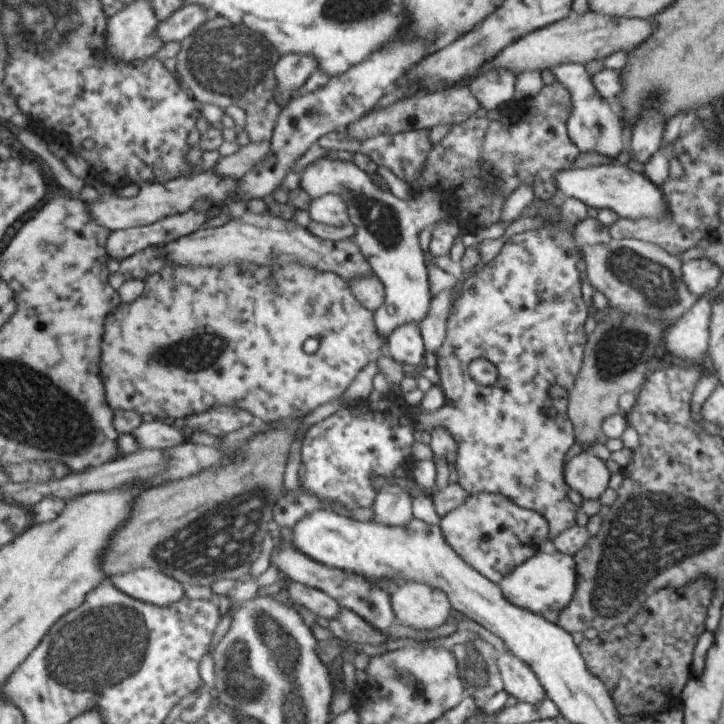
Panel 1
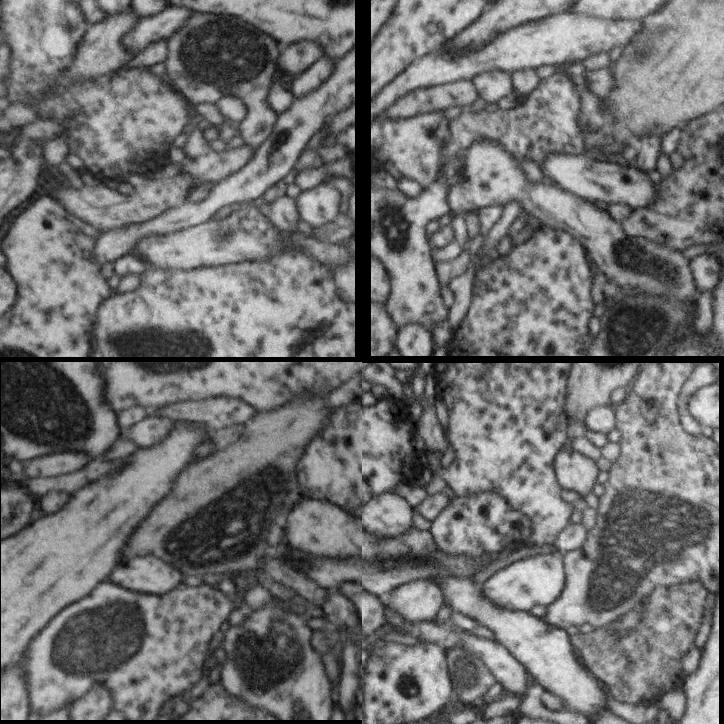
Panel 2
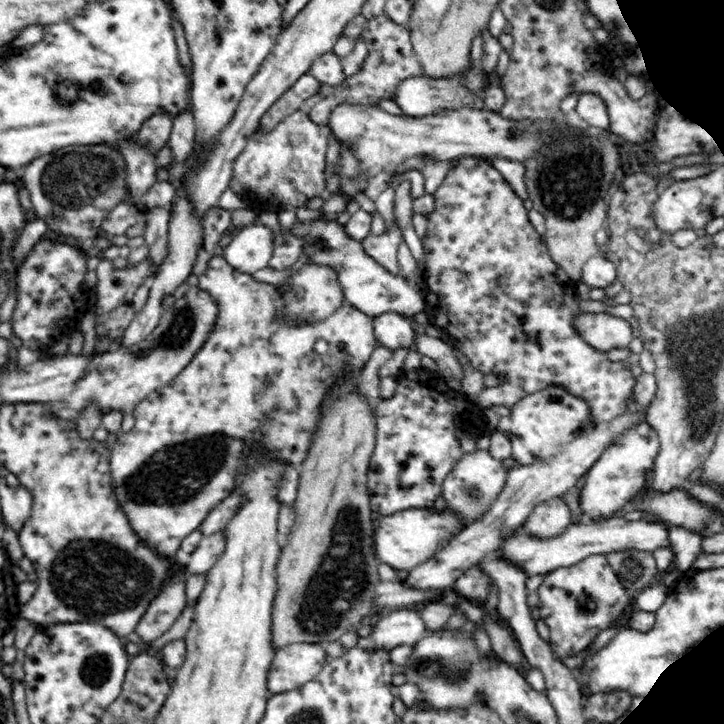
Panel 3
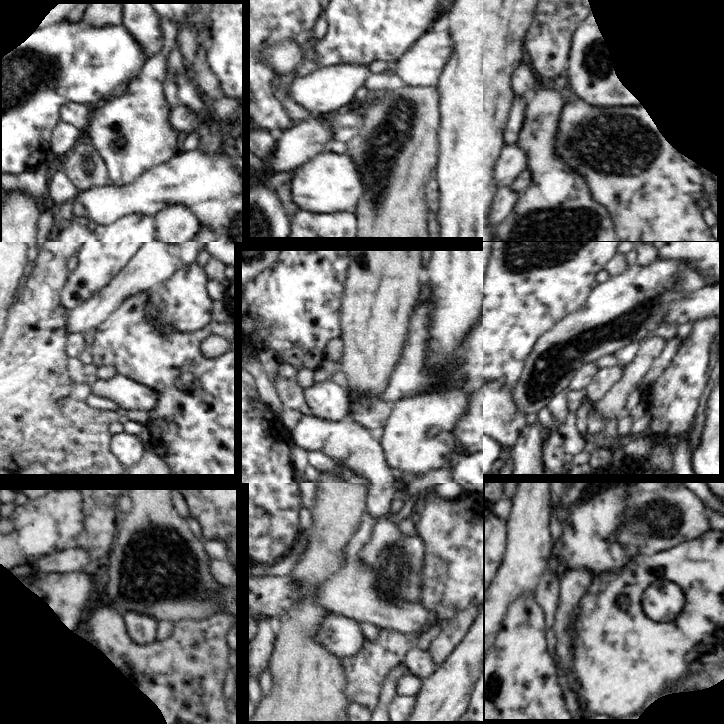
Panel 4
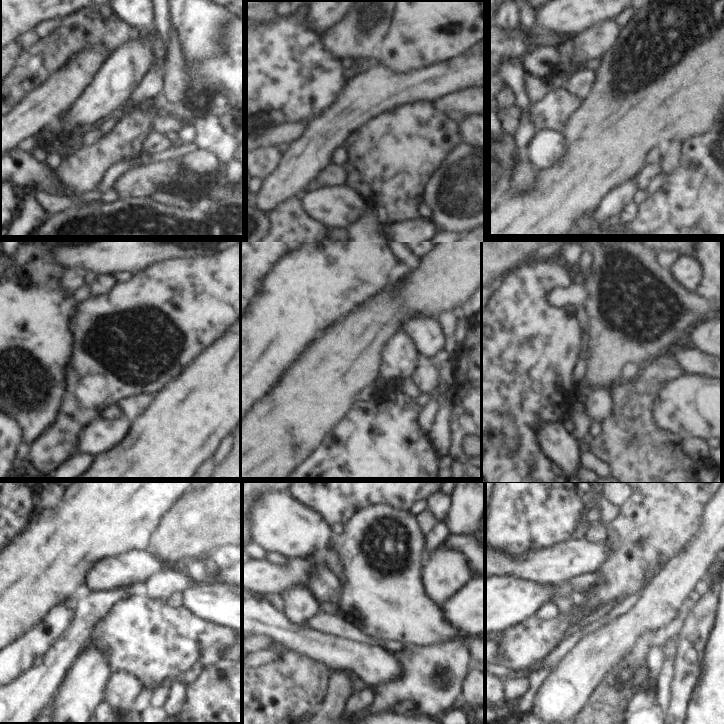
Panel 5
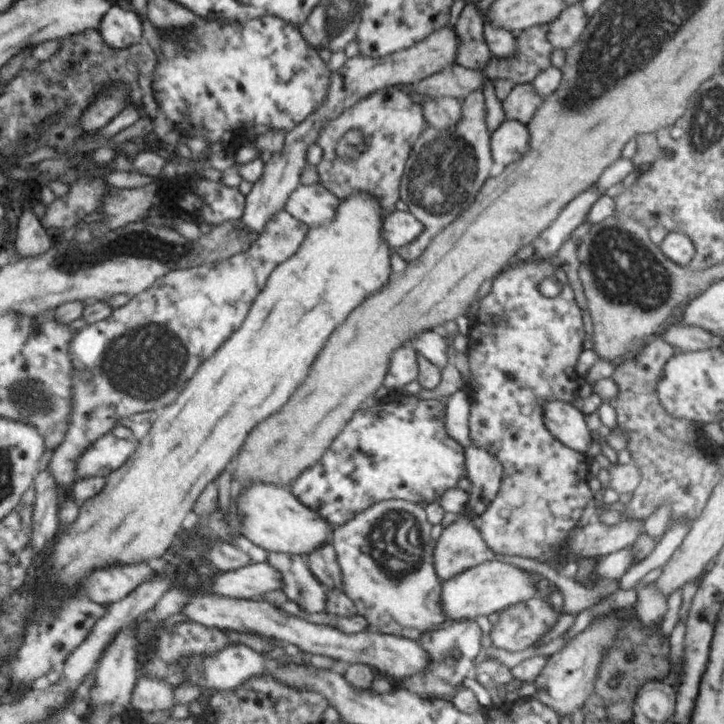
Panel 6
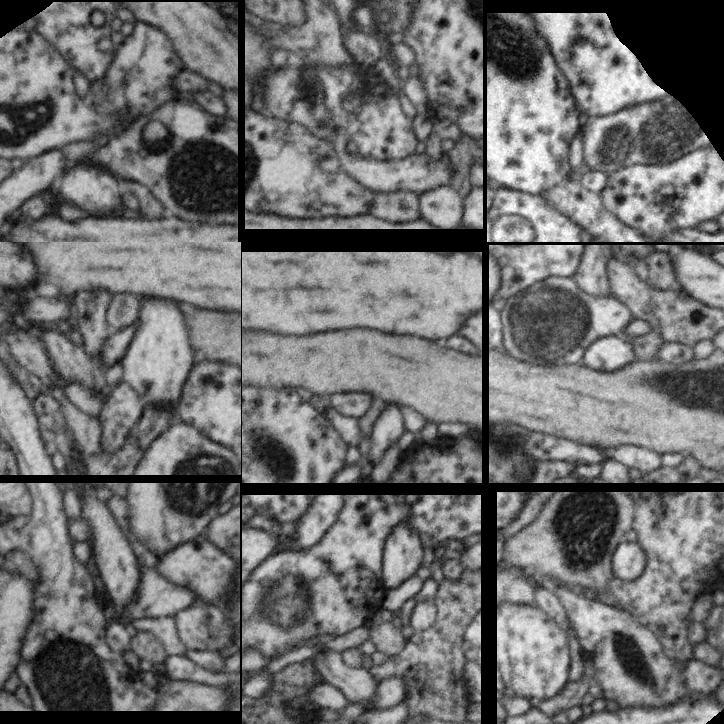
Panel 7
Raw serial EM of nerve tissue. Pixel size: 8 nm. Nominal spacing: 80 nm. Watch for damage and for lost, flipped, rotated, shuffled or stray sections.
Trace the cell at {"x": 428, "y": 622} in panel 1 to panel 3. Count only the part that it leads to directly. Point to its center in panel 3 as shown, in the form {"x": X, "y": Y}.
{"x": 549, "y": 519}

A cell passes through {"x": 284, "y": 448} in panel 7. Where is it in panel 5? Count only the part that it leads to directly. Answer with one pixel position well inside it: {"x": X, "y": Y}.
{"x": 378, "y": 452}

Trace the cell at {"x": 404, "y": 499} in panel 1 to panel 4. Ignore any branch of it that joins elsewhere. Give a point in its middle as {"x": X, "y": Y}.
{"x": 255, "y": 222}

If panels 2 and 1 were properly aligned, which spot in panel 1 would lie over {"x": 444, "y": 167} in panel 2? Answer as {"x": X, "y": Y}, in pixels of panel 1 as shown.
{"x": 441, "y": 177}

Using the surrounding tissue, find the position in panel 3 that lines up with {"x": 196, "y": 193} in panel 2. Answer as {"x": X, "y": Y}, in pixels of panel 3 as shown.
{"x": 136, "y": 309}

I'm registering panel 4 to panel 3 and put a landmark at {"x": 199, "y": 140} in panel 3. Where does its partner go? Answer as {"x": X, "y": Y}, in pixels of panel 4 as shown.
{"x": 535, "y": 570}

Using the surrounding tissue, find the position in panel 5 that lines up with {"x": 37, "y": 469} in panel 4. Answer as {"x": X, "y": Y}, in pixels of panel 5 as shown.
{"x": 689, "y": 442}

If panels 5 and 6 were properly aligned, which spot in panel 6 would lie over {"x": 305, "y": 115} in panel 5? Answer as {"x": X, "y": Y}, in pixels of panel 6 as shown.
{"x": 284, "y": 119}

